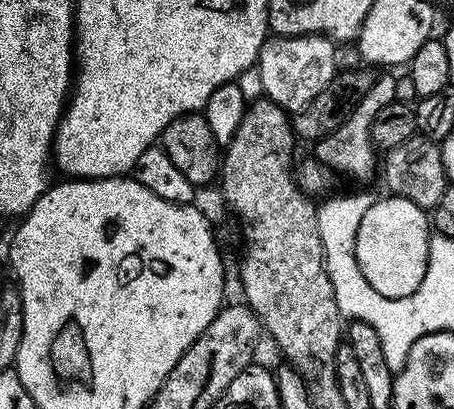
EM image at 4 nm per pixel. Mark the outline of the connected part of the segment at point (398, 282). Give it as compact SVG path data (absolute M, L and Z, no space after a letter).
M396 196L378 197L371 208L367 208L367 216L363 216L363 224L359 224L359 232L355 240L355 256L359 260L359 268L363 268L363 276L367 276L367 284L375 288L384 298L406 298L419 288L429 263L429 239L431 237L431 218L424 210L420 210L411 200Z

